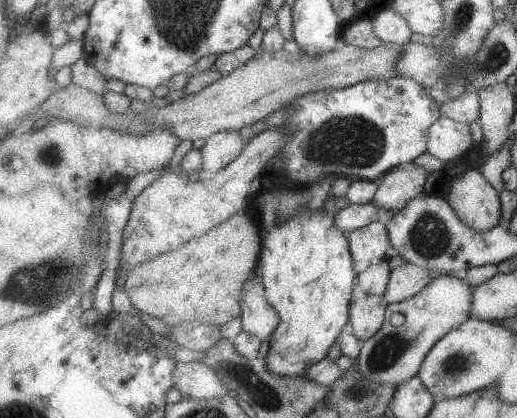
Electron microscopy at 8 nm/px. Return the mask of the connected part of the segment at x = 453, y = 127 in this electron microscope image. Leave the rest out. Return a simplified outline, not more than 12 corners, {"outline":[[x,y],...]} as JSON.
{"outline":[[442,116],[427,151],[444,165],[477,145],[470,124]]}

